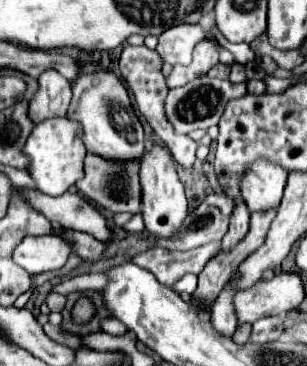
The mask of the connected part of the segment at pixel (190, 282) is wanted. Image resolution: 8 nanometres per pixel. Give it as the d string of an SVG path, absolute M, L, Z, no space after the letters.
M186 275L174 285L174 291L178 291L178 293L182 293L182 291L194 293L194 289L196 289L196 275Z

